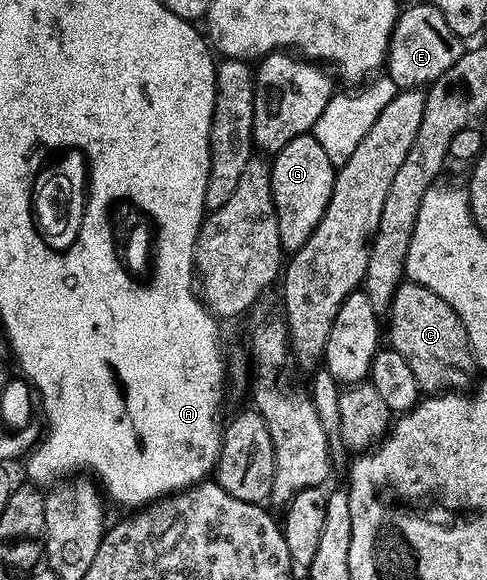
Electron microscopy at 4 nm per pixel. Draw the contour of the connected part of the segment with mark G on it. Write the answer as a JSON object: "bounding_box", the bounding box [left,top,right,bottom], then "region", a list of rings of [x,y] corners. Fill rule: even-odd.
{"bounding_box":[271,132,337,252],"region":[[[310,132],[294,136],[290,144],[274,155],[271,163],[272,195],[274,212],[278,216],[280,248],[285,252],[295,252],[302,248],[302,244],[306,244],[306,240],[310,240],[314,228],[318,228],[318,220],[322,220],[326,212],[326,204],[330,204],[337,167],[333,166],[322,144],[318,144]]]}

